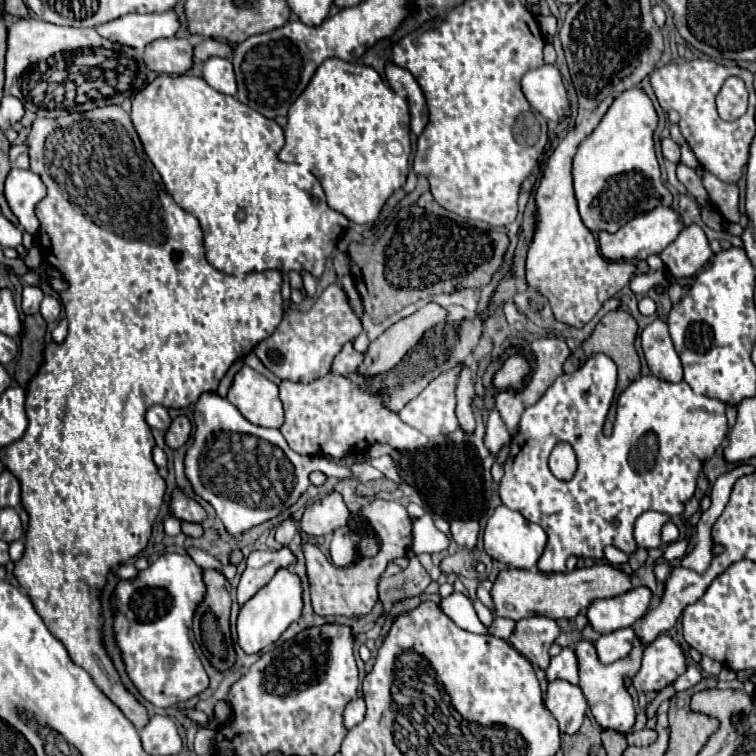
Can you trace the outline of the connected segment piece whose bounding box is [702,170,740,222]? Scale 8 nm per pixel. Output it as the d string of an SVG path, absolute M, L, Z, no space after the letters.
M704 170L702 184L708 190L710 204L722 214L726 222L740 222L740 210L738 210L738 186L726 184L718 180L714 174Z

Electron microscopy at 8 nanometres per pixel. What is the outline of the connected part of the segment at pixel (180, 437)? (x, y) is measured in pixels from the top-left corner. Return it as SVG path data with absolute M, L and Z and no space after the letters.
M178 416L178 418L174 418L170 430L166 432L166 444L168 444L172 450L176 450L176 448L180 448L182 444L188 442L190 434L192 434L192 424L190 424L190 420L188 420L186 416Z

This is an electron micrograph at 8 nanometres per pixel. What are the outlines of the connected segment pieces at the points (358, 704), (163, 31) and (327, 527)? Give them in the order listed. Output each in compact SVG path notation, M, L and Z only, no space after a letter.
M356 698L356 700L352 700L352 702L346 706L346 710L344 710L344 722L348 724L348 728L352 728L352 726L356 726L358 722L362 722L364 714L366 714L366 704L364 704L362 698Z
M174 10L162 14L128 14L108 24L96 26L100 36L128 44L136 50L144 50L146 44L160 38L172 38L180 28L178 14Z
M332 492L306 508L300 528L310 536L322 536L346 526L348 518L350 512L344 504L342 494Z

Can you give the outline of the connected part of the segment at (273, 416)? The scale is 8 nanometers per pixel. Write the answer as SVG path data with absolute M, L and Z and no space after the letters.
M246 364L234 376L234 382L226 398L252 424L260 424L266 428L280 428L284 422L282 402L278 398L278 386Z

